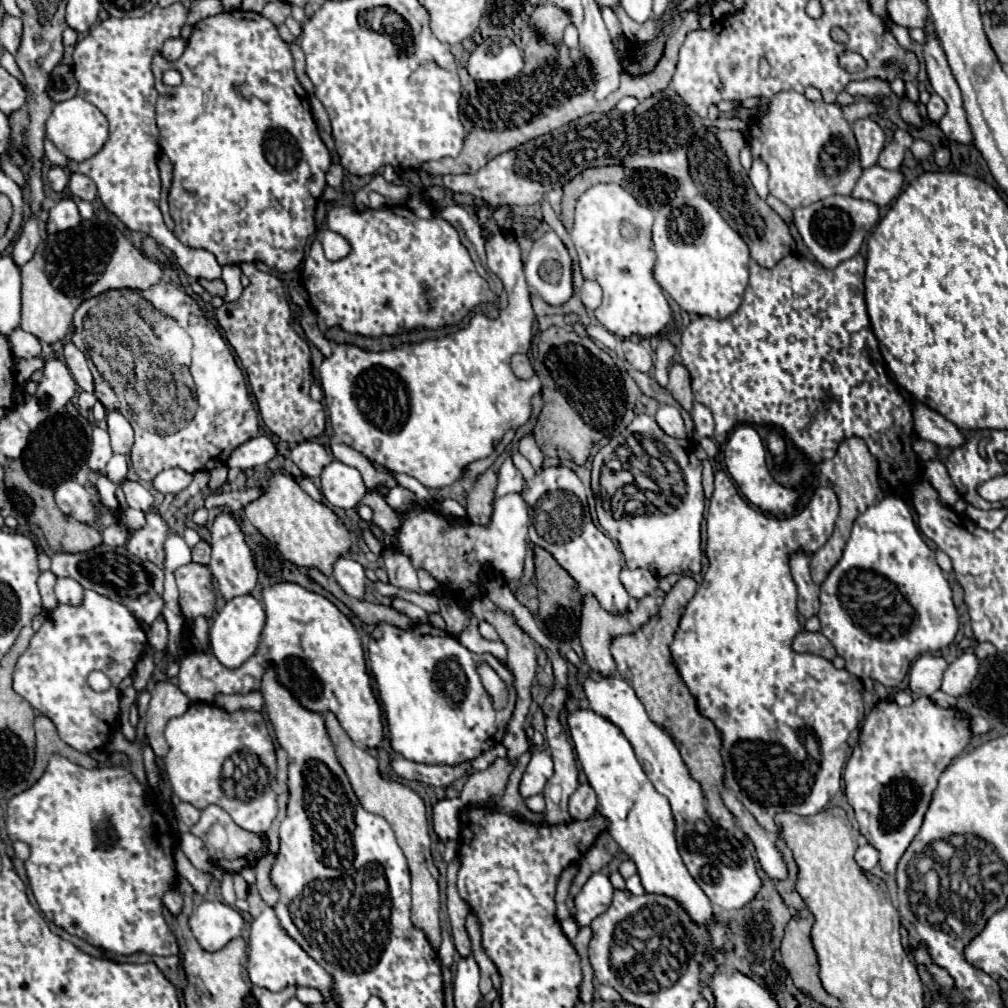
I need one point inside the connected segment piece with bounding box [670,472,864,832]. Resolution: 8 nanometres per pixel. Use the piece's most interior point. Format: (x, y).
(784, 717)

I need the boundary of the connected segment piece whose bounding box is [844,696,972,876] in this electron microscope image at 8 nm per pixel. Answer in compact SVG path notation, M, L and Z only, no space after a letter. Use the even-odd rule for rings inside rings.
M920 696L918 700L914 700L912 706L906 708L900 708L896 702L890 700L880 700L868 714L860 732L860 740L846 764L844 782L848 802L854 808L856 820L860 824L860 832L870 842L870 846L878 850L880 868L884 874L888 876L896 874L898 860L902 858L912 838L920 830L924 812L928 808L932 792L936 790L938 776L944 772L950 760L966 748L970 736L972 736L970 720L966 714L962 714L956 708L938 708L926 696Z

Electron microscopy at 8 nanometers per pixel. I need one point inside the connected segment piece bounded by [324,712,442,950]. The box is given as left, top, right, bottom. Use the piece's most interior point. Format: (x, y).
(404, 810)

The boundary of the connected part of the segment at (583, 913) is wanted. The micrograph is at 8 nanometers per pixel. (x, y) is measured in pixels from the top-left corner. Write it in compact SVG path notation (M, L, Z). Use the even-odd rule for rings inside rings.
M602 872L592 874L574 900L576 922L580 926L590 926L590 922L596 916L600 916L600 912L608 910L608 904L612 902L612 894L614 888L610 884L610 878Z

